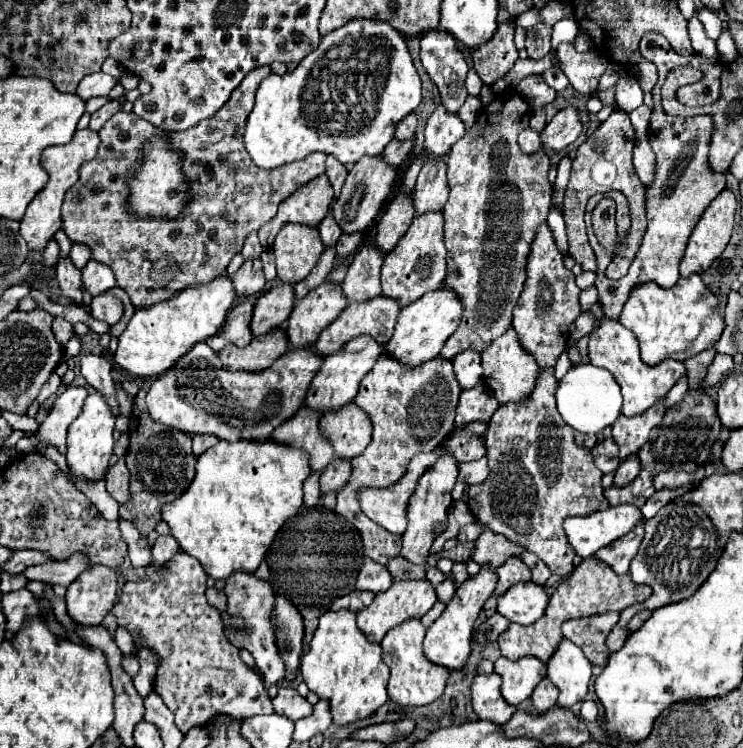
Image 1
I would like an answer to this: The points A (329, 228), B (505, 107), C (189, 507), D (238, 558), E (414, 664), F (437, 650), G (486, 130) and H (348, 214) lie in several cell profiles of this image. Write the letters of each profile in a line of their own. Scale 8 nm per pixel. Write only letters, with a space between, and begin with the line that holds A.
A
B G
C D
E
F
H

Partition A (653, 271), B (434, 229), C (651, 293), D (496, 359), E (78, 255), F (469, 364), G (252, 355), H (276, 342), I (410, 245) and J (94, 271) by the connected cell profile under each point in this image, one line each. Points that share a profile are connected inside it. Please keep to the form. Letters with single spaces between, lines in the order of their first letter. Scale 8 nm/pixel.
A
B I
C
D
E
F
G H
J

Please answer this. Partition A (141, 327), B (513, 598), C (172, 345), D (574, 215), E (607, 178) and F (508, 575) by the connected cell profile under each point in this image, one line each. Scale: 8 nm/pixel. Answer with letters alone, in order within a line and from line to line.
A C
B
D E
F

